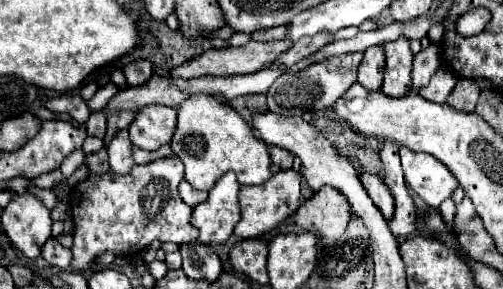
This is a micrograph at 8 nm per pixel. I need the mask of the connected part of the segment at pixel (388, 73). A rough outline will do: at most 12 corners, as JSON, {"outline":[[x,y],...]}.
{"outline":[[405,38],[385,44],[381,92],[411,92],[413,52]]}

